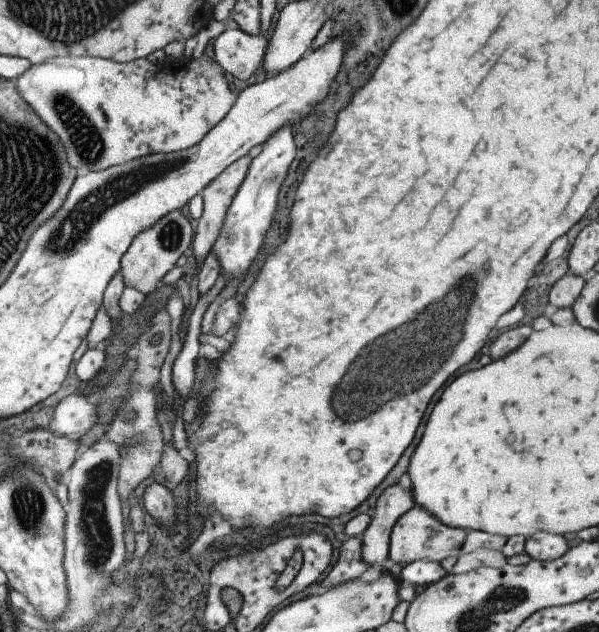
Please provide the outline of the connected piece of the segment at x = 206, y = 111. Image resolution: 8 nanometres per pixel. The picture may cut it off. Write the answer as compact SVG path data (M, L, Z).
M205 54L195 59L180 59L168 64L153 64L147 61L147 58L133 61L133 63L115 63L109 59L95 59L95 57L57 57L46 62L32 65L23 75L16 80L16 88L19 95L27 102L27 105L35 113L43 117L45 123L49 123L51 129L55 129L55 135L59 135L65 153L67 153L67 163L80 172L98 172L113 168L115 166L126 164L128 161L136 158L150 156L163 152L181 152L197 145L203 136L207 135L229 113L235 103L238 94L234 87L230 86L225 78L224 69L214 60L210 60Z

